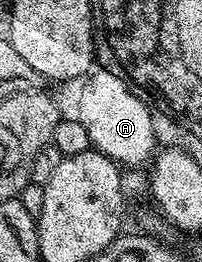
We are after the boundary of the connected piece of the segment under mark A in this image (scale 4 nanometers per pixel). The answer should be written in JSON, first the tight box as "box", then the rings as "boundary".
{"box":[75,68,158,166],"boundary":[[[100,68],[89,73],[80,86],[75,115],[82,126],[86,126],[92,148],[120,166],[140,166],[143,160],[150,159],[152,151],[158,148],[158,141],[149,110],[126,84],[117,75]]]}

